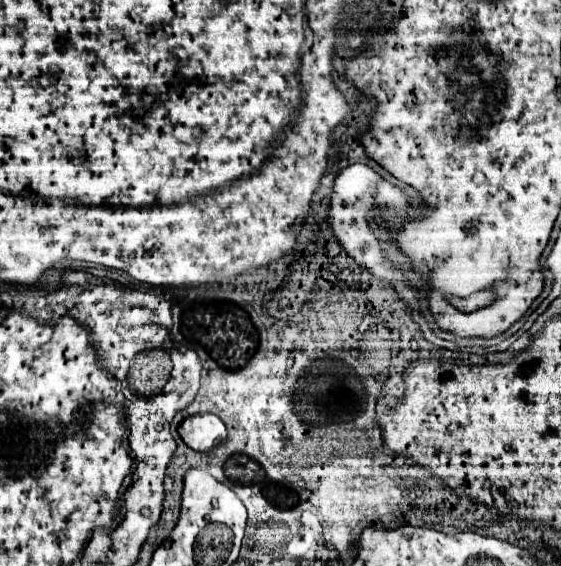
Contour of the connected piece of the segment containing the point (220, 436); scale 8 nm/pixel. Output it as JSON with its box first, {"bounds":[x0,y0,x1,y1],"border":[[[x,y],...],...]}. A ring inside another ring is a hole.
{"bounds":[178,412,226,452],"border":[[[204,412],[184,418],[178,426],[178,434],[192,450],[210,452],[226,440],[226,426],[218,416]]]}

